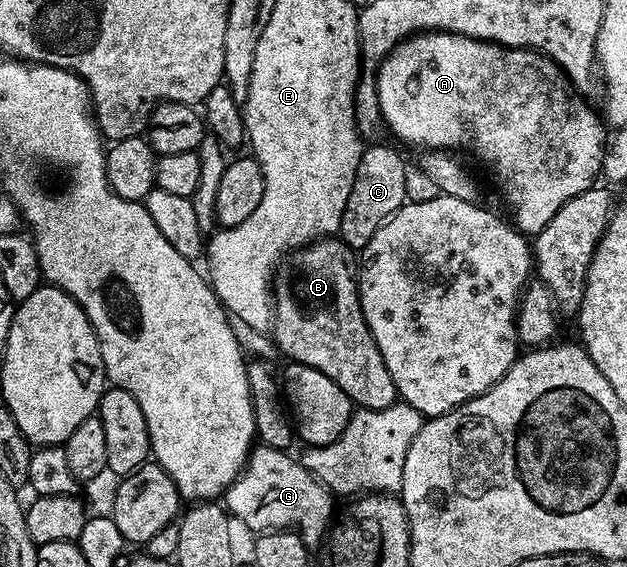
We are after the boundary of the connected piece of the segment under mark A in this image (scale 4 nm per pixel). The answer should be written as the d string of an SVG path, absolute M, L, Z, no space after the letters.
M433 30L421 34L412 34L403 42L397 43L391 49L390 54L383 59L377 71L375 87L379 93L379 110L383 114L383 122L400 138L403 142L408 142L411 146L427 146L428 151L446 151L447 146L464 146L467 150L472 150L483 162L491 162L491 174L495 177L495 182L499 185L499 194L503 197L505 205L511 209L510 221L516 230L524 236L534 236L557 216L557 212L573 196L585 192L590 186L596 185L600 177L602 168L603 153L609 142L608 131L605 129L605 122L587 102L588 99L575 89L575 85L567 79L567 74L561 69L552 58L546 58L538 50L522 50L516 46L501 46L498 42L482 42L469 36L460 34L447 34L443 30Z

